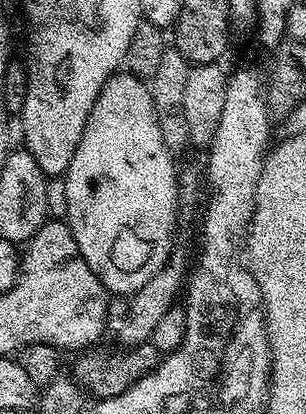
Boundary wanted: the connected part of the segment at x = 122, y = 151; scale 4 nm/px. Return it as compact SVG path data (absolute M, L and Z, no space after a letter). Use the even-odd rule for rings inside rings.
M127 70L117 71L102 86L102 94L94 102L94 110L90 110L82 142L78 142L78 150L74 150L74 158L63 175L68 229L74 234L74 242L78 242L82 258L86 258L86 266L94 270L113 297L128 298L142 290L162 270L172 253L172 235L176 232L180 207L178 167L172 160L175 160L173 153L166 150L162 130L158 130L151 87Z

